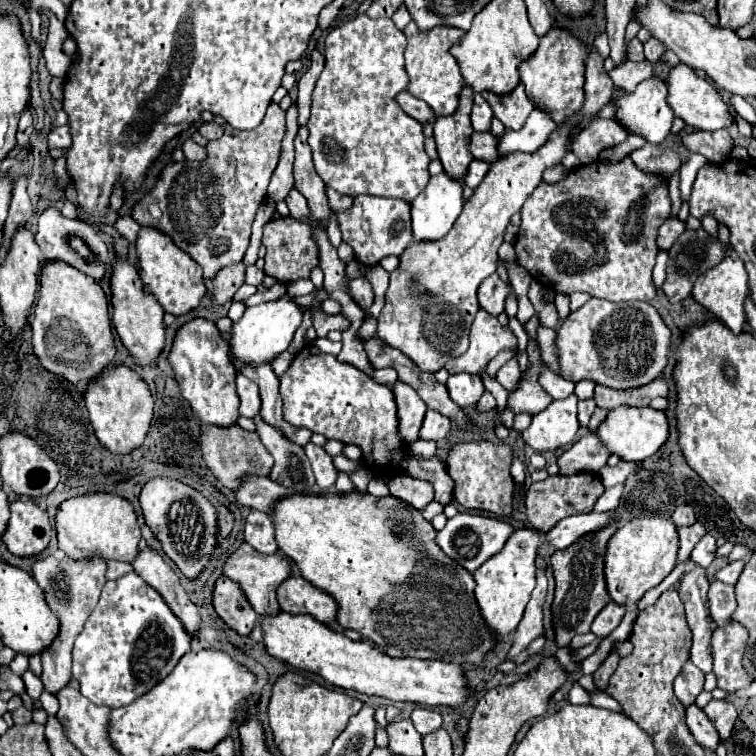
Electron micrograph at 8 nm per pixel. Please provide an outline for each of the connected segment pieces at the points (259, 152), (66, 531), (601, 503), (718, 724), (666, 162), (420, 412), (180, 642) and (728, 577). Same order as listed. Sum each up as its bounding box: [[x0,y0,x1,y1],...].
[[133,103,285,279],[55,493,141,563],[593,483,623,511],[705,699,737,739],[631,145,681,181],[393,379,427,443],[73,573,191,707],[717,561,745,585]]

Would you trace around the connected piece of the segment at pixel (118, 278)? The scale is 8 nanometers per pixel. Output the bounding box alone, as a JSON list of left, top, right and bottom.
[111,257,165,367]

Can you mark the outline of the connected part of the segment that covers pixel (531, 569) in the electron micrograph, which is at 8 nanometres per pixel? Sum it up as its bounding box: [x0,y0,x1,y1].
[473,529,539,637]

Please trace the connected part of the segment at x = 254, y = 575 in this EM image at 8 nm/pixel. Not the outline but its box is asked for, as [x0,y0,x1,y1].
[223,545,291,615]

